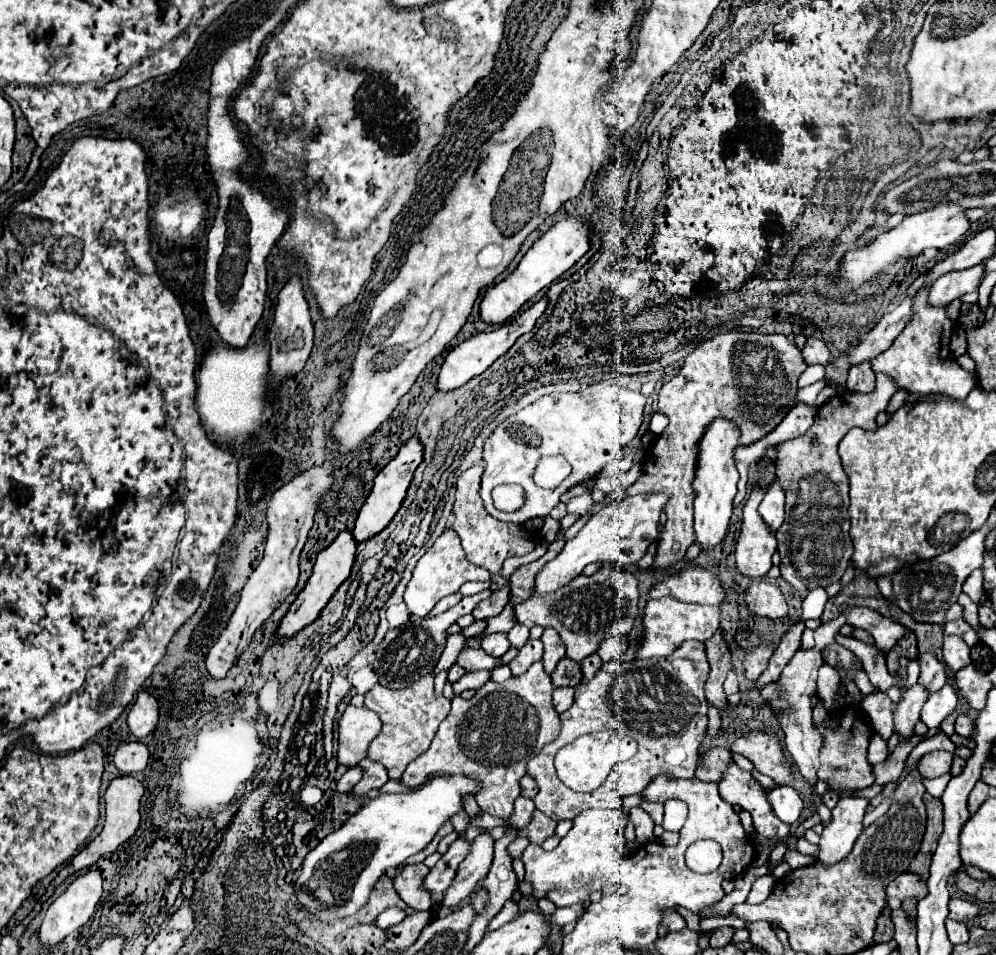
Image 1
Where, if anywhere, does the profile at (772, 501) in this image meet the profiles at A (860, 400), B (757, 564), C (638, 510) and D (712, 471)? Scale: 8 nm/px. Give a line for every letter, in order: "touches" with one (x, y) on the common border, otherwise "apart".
A: touches (784, 501)
B: touches (762, 515)
C: apart
D: apart

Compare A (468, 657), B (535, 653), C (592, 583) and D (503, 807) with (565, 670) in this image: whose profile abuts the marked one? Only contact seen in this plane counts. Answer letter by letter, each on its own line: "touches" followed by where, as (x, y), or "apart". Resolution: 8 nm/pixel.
A: apart
B: apart
C: touches (572, 659)
D: touches (552, 681)

